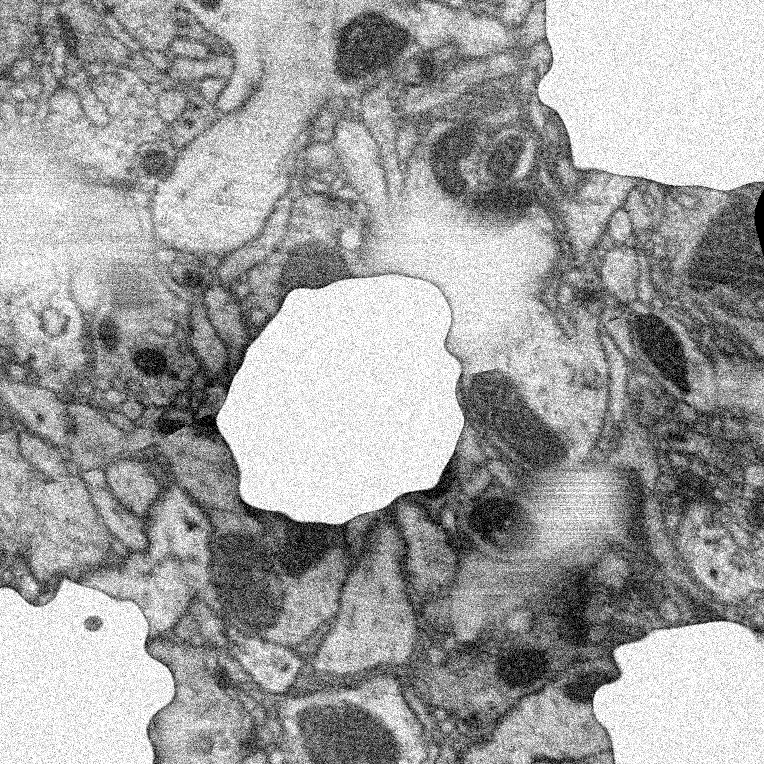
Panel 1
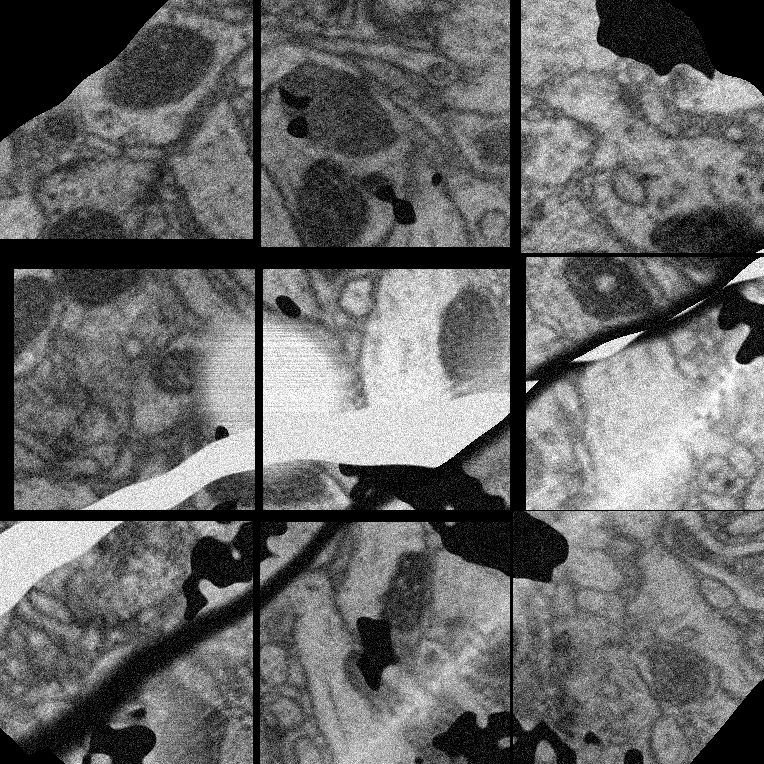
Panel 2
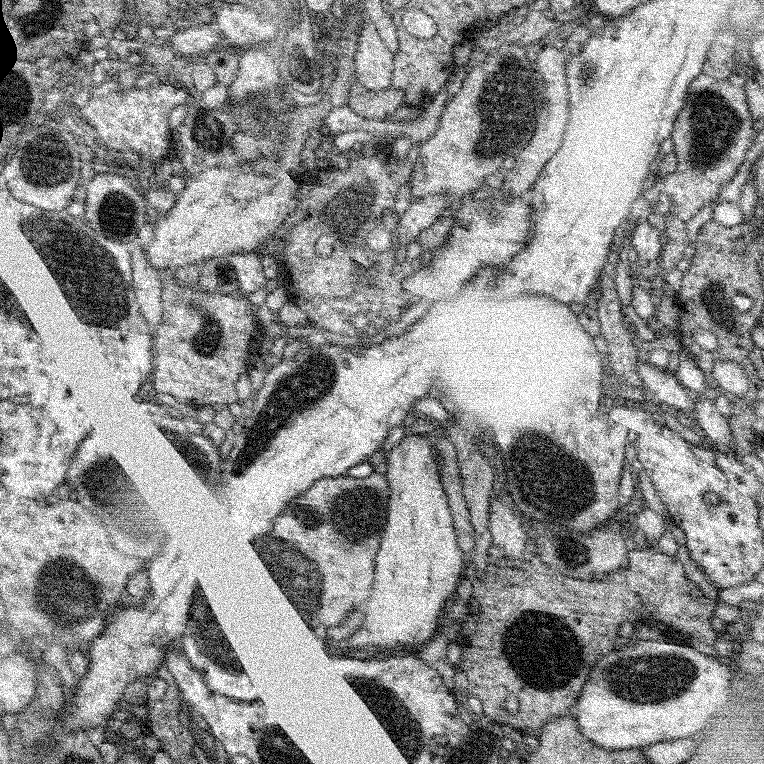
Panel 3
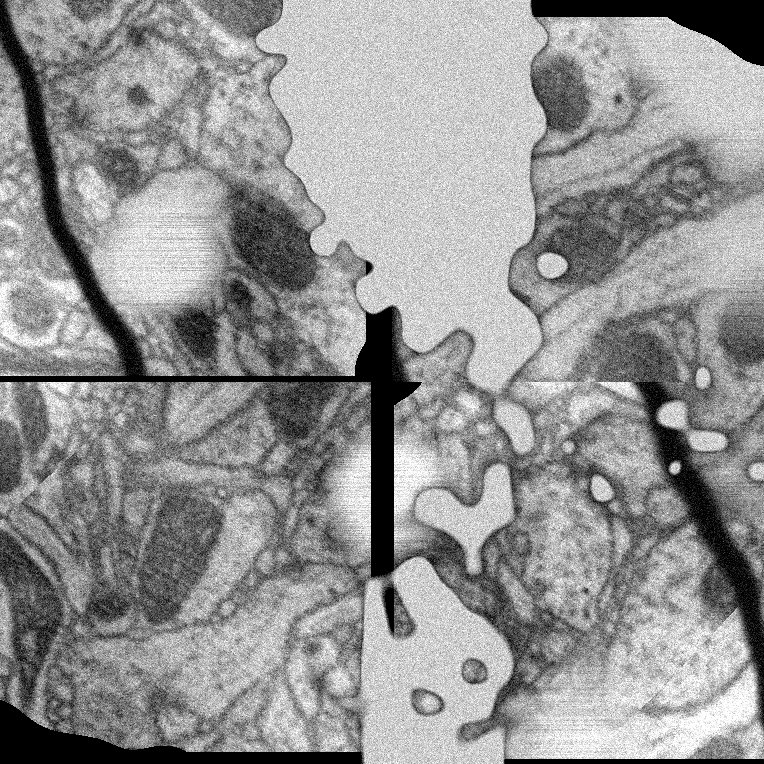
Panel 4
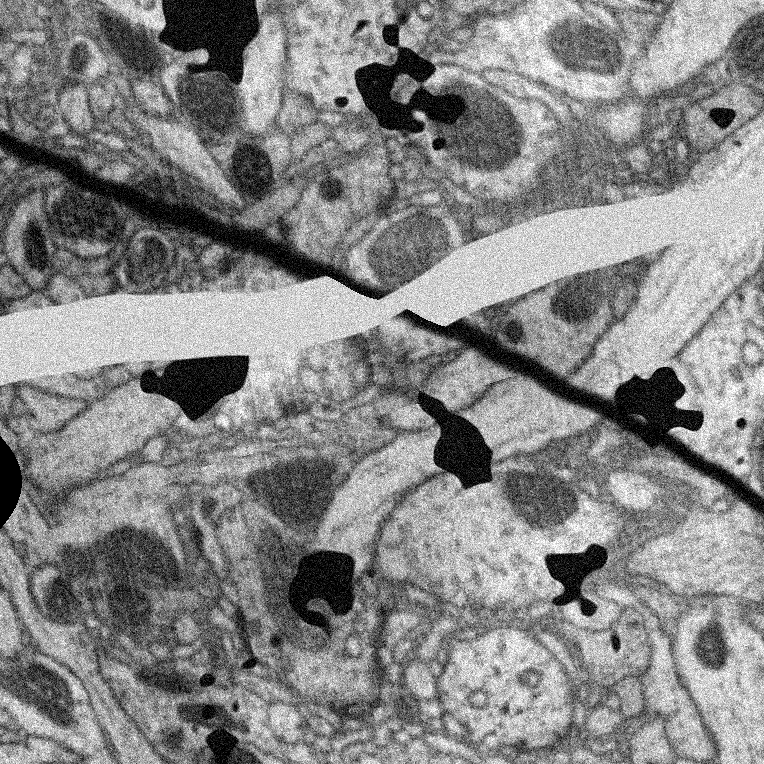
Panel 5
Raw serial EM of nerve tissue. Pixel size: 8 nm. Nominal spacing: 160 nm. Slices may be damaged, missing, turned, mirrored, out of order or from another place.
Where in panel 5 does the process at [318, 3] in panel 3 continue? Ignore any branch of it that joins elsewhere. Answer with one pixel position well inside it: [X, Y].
[66, 293]

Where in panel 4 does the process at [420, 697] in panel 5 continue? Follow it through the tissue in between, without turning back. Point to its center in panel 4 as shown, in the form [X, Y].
[523, 608]

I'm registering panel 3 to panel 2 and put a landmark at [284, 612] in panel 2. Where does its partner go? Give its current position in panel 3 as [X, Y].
[594, 270]

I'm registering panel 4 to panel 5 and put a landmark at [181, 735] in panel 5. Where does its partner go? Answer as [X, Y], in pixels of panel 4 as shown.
[5, 462]

